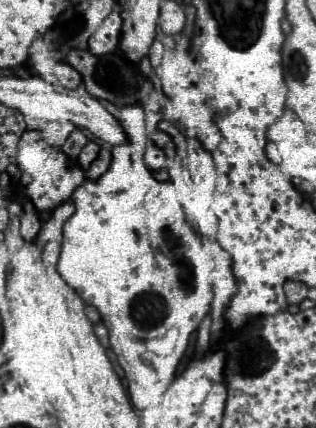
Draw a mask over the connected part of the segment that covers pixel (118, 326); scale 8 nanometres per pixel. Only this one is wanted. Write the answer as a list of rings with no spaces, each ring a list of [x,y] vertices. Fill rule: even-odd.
[[[126,105],[120,109],[120,123],[124,127],[124,133],[128,135],[128,143],[124,145],[114,145],[112,147],[112,163],[108,167],[108,171],[104,175],[100,175],[100,179],[92,181],[92,179],[86,179],[74,193],[72,193],[72,199],[70,203],[76,207],[74,215],[64,223],[64,243],[62,243],[62,253],[60,253],[60,261],[58,261],[58,273],[62,275],[62,279],[82,297],[84,303],[88,305],[94,305],[100,315],[102,315],[102,323],[106,325],[108,333],[110,333],[110,347],[112,351],[116,353],[118,357],[118,363],[120,367],[124,369],[124,375],[126,375],[126,381],[128,381],[128,393],[130,393],[130,399],[134,403],[136,409],[146,409],[146,407],[152,407],[152,405],[160,405],[162,403],[162,395],[164,391],[168,389],[170,381],[174,379],[174,373],[176,373],[176,367],[188,347],[188,339],[190,335],[198,329],[200,321],[204,319],[204,315],[210,311],[210,303],[212,303],[212,267],[210,267],[210,255],[208,251],[204,249],[202,243],[198,243],[196,239],[196,233],[192,231],[192,227],[186,223],[184,219],[184,209],[180,205],[180,199],[178,199],[178,193],[176,193],[176,187],[170,185],[170,183],[160,183],[154,179],[154,175],[150,173],[150,169],[146,167],[144,163],[144,149],[146,149],[146,143],[148,143],[148,135],[146,135],[146,125],[144,125],[144,107],[142,105]],[[170,329],[176,329],[178,335],[176,335],[176,341],[174,341],[174,347],[170,351],[170,355],[158,355],[156,351],[152,351],[148,347],[148,343],[152,339],[162,339]]]

